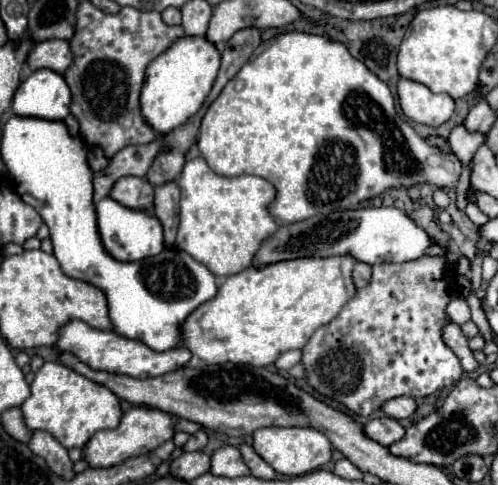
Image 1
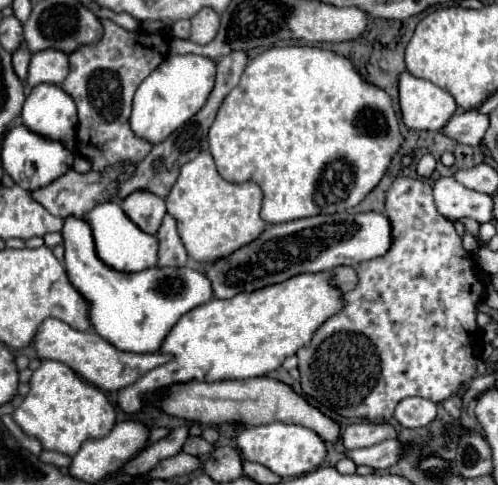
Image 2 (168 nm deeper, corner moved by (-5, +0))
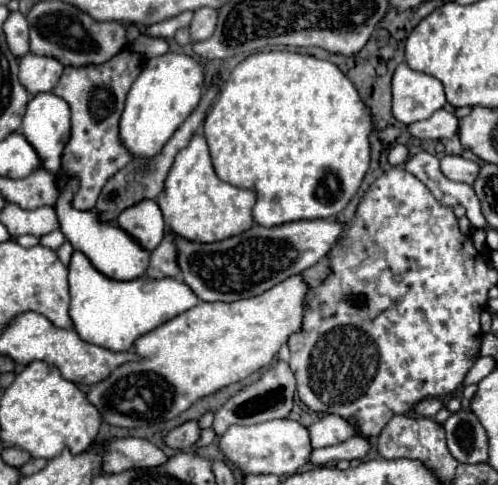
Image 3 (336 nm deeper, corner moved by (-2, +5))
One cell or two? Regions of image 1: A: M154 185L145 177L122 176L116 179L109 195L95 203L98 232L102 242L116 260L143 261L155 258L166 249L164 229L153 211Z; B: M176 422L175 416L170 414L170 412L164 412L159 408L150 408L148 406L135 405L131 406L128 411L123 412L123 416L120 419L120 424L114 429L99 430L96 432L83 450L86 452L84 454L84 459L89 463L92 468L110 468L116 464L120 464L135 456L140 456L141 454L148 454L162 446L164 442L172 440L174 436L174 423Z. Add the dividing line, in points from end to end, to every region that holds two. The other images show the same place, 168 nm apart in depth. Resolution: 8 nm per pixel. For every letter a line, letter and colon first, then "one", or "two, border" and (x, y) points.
A: two, border (108, 195), (128, 207), (146, 209), (151, 212)
B: one

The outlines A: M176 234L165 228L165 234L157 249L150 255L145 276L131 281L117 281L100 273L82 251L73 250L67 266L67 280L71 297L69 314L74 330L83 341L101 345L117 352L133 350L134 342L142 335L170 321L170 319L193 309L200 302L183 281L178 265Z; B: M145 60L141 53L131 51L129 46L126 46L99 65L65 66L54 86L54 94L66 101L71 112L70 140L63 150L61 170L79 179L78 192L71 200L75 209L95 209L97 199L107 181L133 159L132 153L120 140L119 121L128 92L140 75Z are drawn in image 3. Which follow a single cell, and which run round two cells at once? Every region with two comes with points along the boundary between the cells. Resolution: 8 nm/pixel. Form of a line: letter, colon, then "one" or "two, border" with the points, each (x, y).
A: two, border (145, 276), (155, 279), (161, 276), (173, 276), (181, 279)
B: one

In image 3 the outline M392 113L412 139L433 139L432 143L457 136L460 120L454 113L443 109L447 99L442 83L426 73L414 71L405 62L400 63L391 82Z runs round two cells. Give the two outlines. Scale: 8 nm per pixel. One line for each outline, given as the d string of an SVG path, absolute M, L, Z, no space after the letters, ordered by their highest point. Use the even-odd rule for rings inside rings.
M400 63L391 82L392 113L402 127L430 119L443 109L447 99L442 83L426 73Z
M439 109L430 119L418 121L406 126L406 131L412 139L433 139L432 143L457 136L460 120L454 113Z

